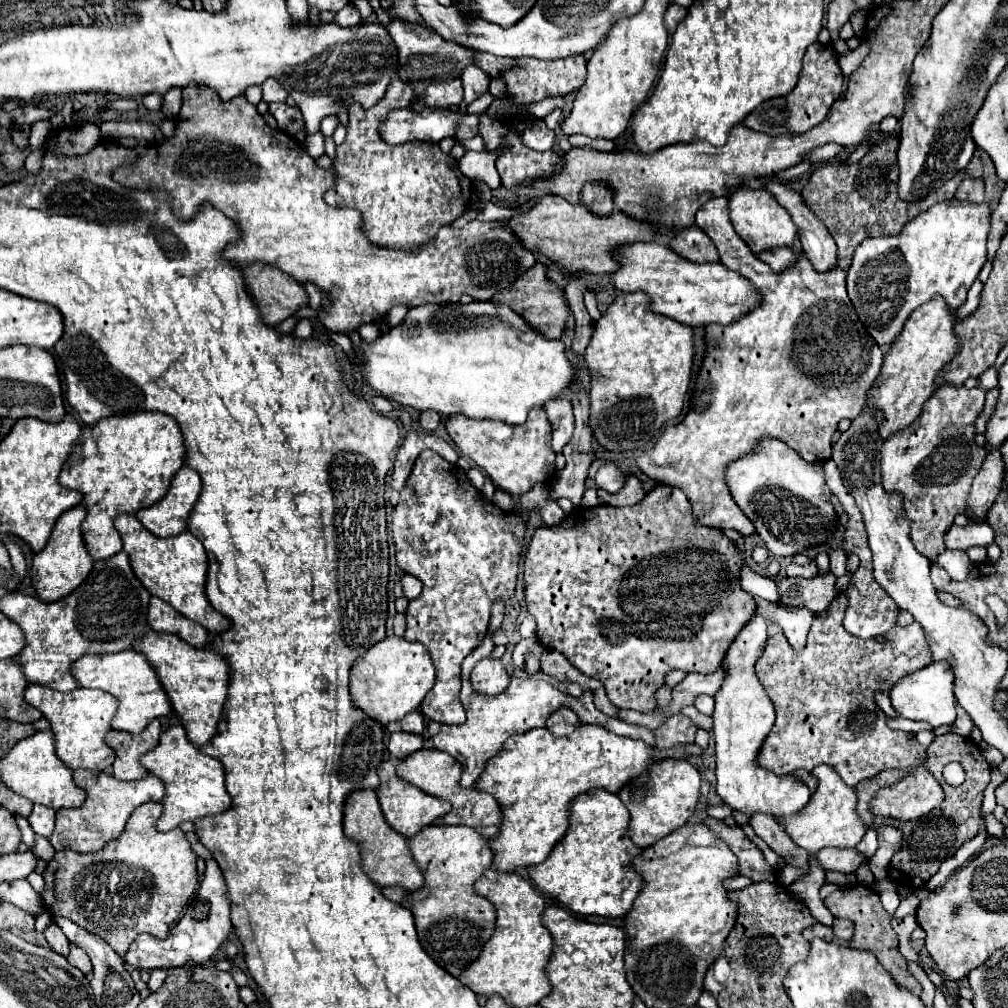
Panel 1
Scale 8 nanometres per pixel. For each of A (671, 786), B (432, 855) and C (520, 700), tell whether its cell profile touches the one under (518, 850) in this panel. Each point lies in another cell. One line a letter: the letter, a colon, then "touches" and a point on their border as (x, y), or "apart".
A: touches (634, 776)
B: touches (490, 851)
C: touches (618, 734)

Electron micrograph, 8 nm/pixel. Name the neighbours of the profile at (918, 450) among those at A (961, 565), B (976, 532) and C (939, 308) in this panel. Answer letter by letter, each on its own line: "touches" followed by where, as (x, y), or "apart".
A: touches (938, 555)
B: touches (944, 535)
C: touches (914, 420)

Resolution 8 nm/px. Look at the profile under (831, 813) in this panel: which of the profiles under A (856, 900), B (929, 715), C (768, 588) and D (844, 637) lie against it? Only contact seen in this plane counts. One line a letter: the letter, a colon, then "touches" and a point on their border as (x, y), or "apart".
A: apart
B: apart
C: apart
D: touches (835, 773)

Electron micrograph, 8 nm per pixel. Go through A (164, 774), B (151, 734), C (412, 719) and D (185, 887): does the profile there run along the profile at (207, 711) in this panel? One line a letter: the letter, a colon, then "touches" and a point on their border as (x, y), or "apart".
A: touches (188, 738)
B: apart
C: apart
D: apart

